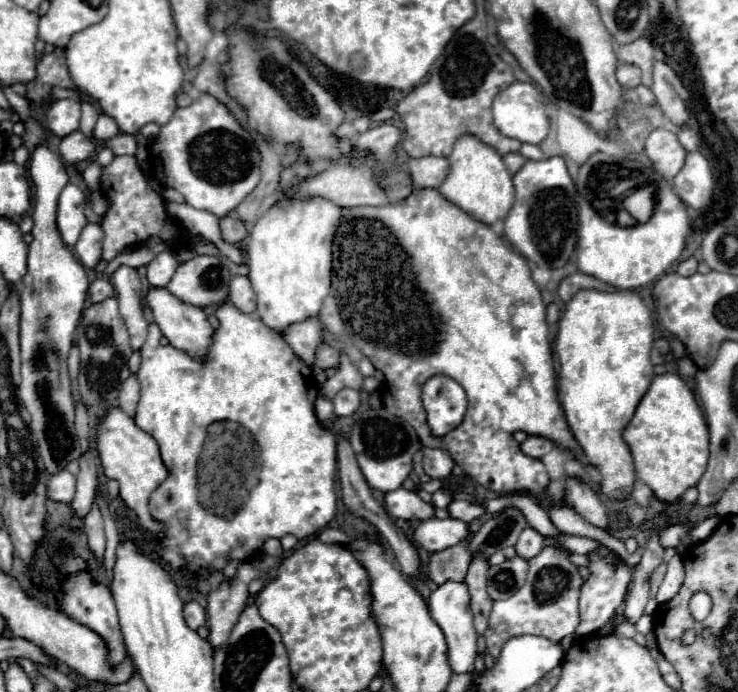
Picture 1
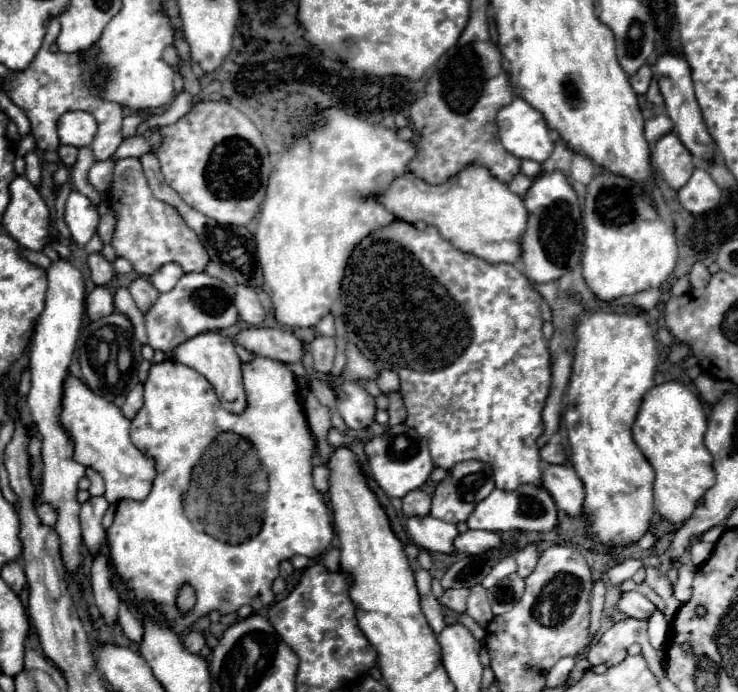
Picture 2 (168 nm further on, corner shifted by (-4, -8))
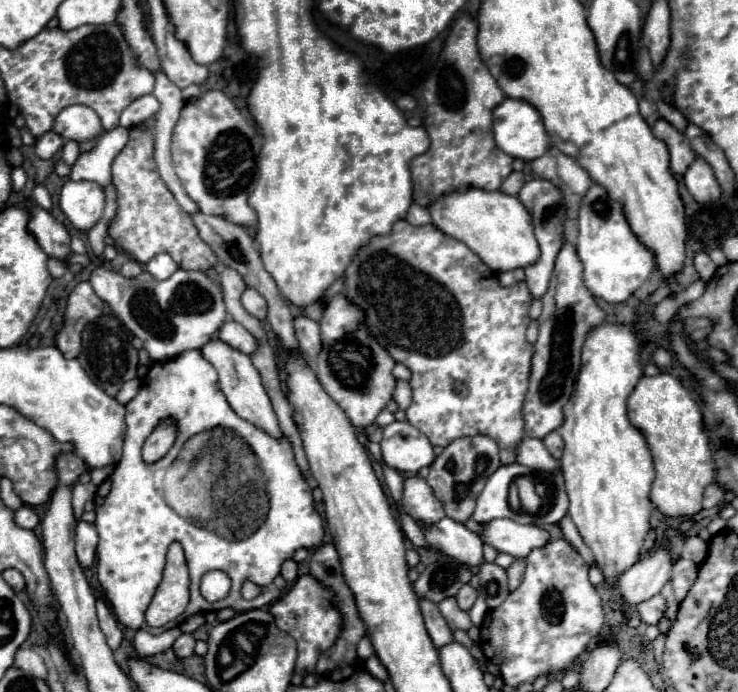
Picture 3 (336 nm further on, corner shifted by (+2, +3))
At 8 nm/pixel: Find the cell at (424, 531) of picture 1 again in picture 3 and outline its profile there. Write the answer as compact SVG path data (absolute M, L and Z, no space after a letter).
M506 518L482 524L478 536L484 544L490 544L498 552L506 552L514 558L526 558L534 548L540 548L550 538L546 530L534 524L518 524Z

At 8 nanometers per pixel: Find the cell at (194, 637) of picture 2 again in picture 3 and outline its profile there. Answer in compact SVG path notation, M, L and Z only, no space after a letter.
M180 634L180 638L174 642L174 652L178 658L186 658L194 654L194 644L196 638L192 634Z

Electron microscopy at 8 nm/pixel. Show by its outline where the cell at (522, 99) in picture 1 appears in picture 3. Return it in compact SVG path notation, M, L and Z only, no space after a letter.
M504 98L504 102L494 108L494 138L498 148L502 148L506 154L526 162L540 158L548 148L548 134L538 110L530 102L516 98Z

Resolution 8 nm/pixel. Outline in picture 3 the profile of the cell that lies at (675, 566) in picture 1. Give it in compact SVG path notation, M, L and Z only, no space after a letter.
M678 558L672 566L672 586L674 586L674 596L678 602L684 600L686 592L690 590L690 584L694 584L694 576L698 572L698 566L692 560Z

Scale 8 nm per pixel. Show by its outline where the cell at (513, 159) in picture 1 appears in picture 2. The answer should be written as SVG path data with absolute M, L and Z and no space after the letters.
M518 173L518 175L508 183L510 191L516 193L516 195L524 195L524 191L528 191L530 185L532 185L532 179L526 177L526 175L522 175L522 173Z

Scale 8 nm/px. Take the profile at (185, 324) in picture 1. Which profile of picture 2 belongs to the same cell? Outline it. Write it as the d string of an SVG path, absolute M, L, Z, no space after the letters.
M218 331L196 335L176 347L174 359L202 373L214 385L216 395L224 409L228 409L230 413L242 413L246 409L246 393L244 393L244 383L242 383L242 361L238 359L236 349L226 335Z

